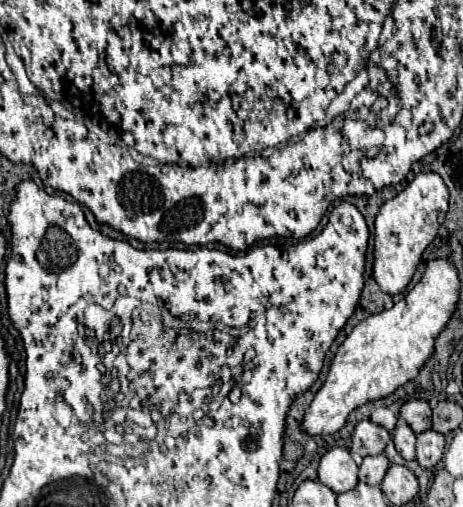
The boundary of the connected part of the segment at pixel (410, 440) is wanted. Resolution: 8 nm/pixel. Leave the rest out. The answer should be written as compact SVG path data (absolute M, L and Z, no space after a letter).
M398 418L398 424L396 424L394 432L392 432L392 440L394 440L396 450L402 454L404 460L412 460L414 458L416 434L414 434L414 430L402 418Z

